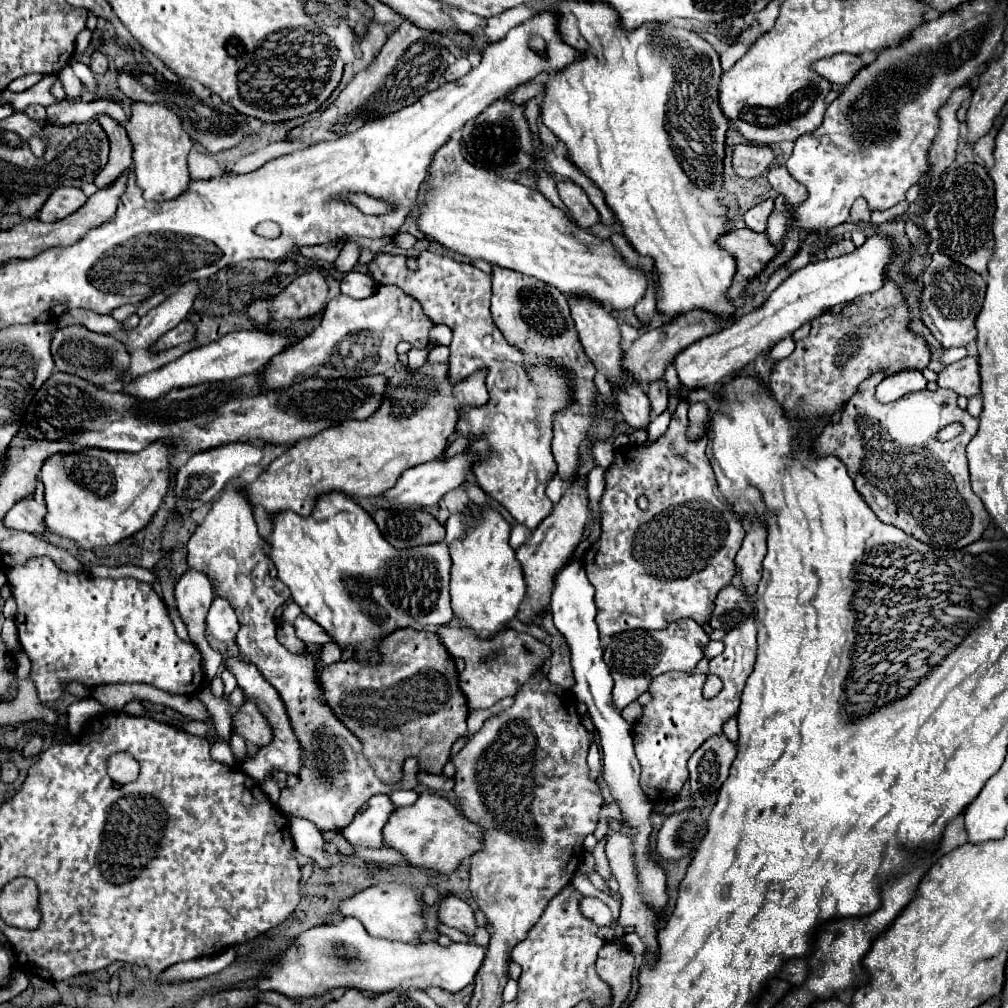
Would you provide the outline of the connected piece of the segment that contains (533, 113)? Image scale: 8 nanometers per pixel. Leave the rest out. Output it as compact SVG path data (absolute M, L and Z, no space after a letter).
M531 98L531 100L527 100L525 102L525 116L527 116L527 120L529 120L529 126L531 126L531 130L537 134L537 116L539 116L539 104L537 104L537 100L535 98Z

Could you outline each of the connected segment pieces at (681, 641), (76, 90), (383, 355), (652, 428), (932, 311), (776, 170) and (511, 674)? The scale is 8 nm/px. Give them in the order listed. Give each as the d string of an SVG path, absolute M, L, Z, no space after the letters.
M681 618L669 624L665 630L629 630L613 636L611 644L605 648L605 664L615 680L613 686L613 704L617 710L623 710L627 704L637 700L647 688L651 678L671 672L683 670L693 672L703 658L703 648L709 644L709 634L691 618Z
M65 66L59 74L57 74L59 82L63 84L67 98L79 98L81 96L81 80L73 74L73 70L69 66Z
M379 286L373 296L363 300L337 294L327 304L321 324L309 336L273 356L273 360L257 372L261 392L287 388L309 376L335 380L391 372L397 364L397 344L405 340L415 348L427 348L427 332L431 326L433 322L421 312L421 304L397 286Z
M665 410L663 414L661 414L661 420L653 420L651 424L649 424L649 438L647 438L647 442L653 442L655 438L659 438L665 430L667 430L667 426L669 426L669 420L671 420L671 412L669 410Z
M935 252L931 258L933 258L931 264L923 272L923 284L925 284L921 294L923 322L941 342L943 348L967 346L977 336L975 320L985 300L985 290L987 290L985 280L975 270L953 262L941 252Z
M773 166L769 170L769 182L785 200L797 200L797 196L803 196L803 200L807 198L807 190L791 178L785 166Z
M437 630L441 642L451 652L451 656L459 656L467 662L467 668L459 674L459 688L467 696L469 708L491 708L495 702L515 696L519 688L541 670L541 666L551 658L553 650L549 644L533 638L531 634L505 630L489 640L479 640L471 630Z

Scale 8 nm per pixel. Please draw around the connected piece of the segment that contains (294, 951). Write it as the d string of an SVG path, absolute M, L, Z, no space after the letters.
M343 917L337 924L323 924L317 928L311 928L303 934L297 936L295 944L287 948L277 962L269 966L269 976L259 982L261 990L275 990L281 992L289 998L299 998L299 996L317 996L323 994L331 988L345 986L345 988L359 988L369 996L389 992L395 988L427 988L427 986L439 986L447 992L457 992L463 990L465 986L471 984L475 978L477 970L481 968L485 960L485 948L467 942L467 944L451 944L447 948L439 946L437 942L427 942L427 944L405 944L405 942L395 942L395 940L383 940L369 936L363 924L353 917Z

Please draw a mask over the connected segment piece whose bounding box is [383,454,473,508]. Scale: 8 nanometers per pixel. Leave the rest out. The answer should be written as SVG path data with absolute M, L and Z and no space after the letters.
M457 454L449 460L433 460L433 462L425 462L415 468L409 468L401 474L397 484L383 494L383 498L391 500L391 502L407 504L407 506L421 506L421 508L433 506L443 498L443 494L447 494L449 490L459 488L463 484L465 472L471 468L471 462L473 462L473 458L469 454Z

